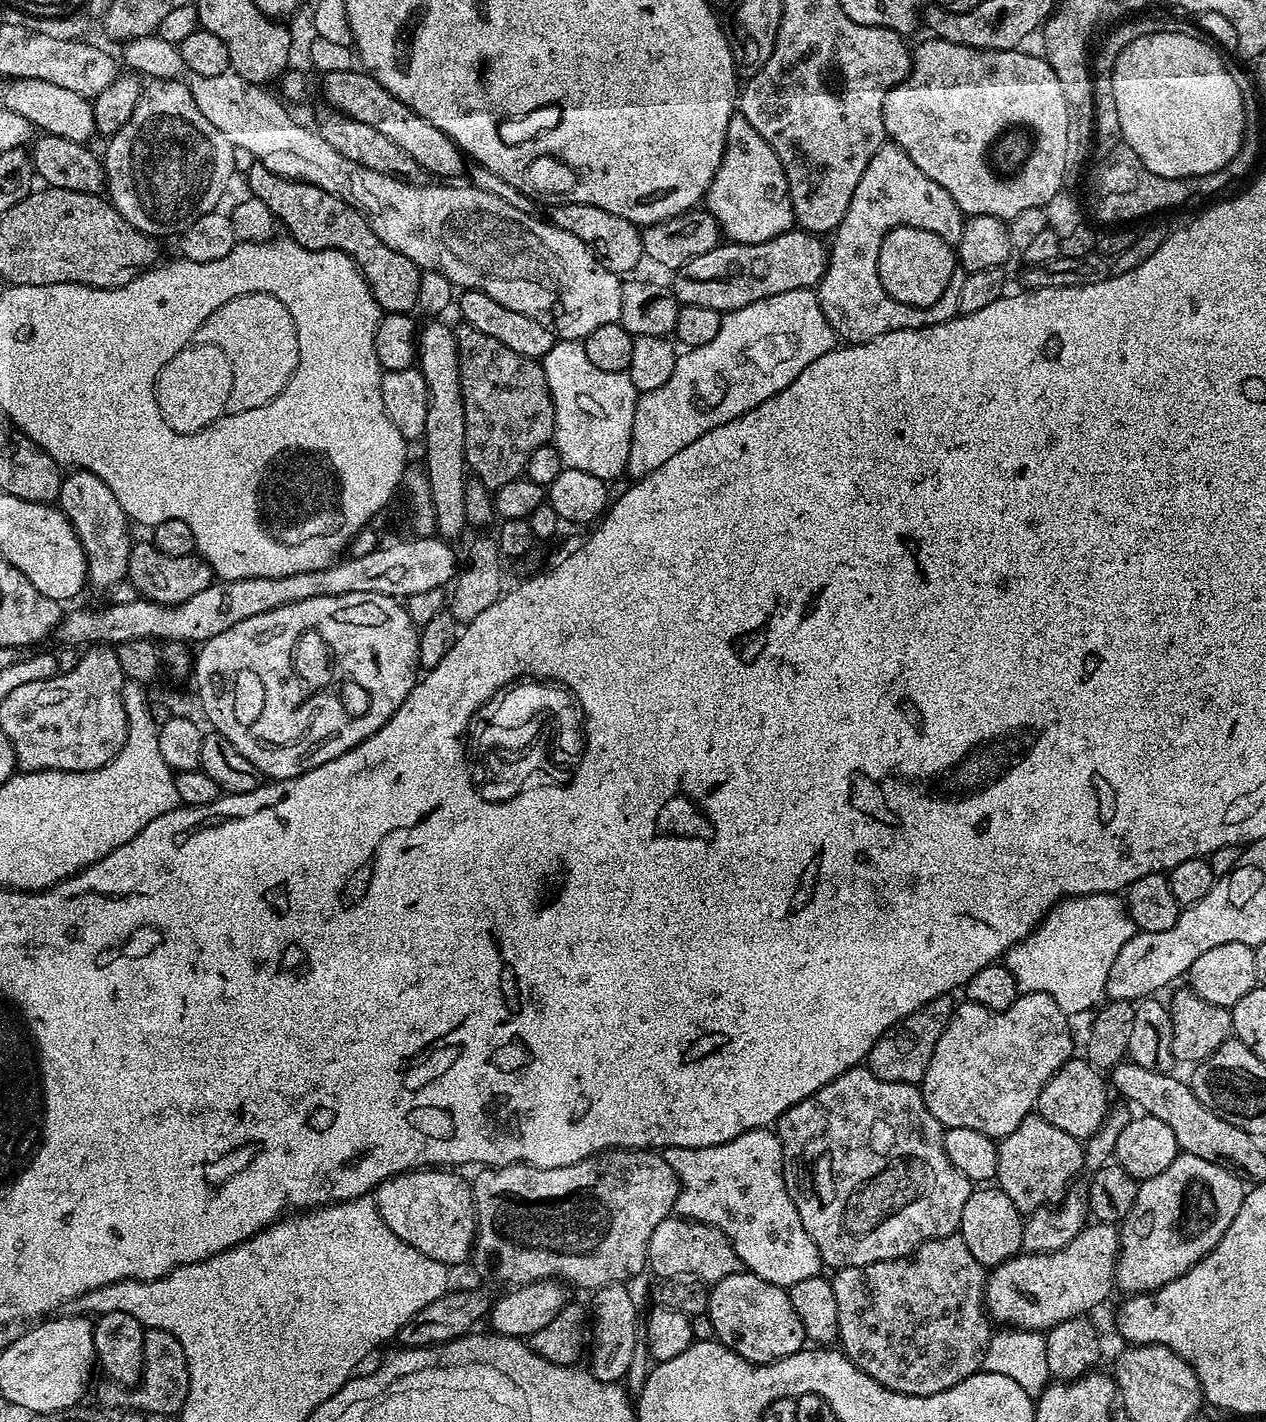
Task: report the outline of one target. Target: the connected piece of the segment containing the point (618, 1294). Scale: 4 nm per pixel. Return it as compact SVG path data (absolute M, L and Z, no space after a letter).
M625 1283L623 1284L608 1284L606 1287L595 1289L591 1295L592 1306L590 1305L590 1345L588 1348L588 1362L589 1372L592 1376L598 1378L599 1381L607 1384L619 1383L623 1381L623 1377L627 1374L632 1360L636 1354L636 1336L638 1340L638 1320L636 1324L636 1304L627 1289L629 1288Z

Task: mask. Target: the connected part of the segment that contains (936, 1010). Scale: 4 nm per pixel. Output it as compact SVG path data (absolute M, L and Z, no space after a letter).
M951 995L934 998L926 1002L926 1006L914 1010L914 1014L890 1026L890 1030L886 1030L886 1034L882 1034L882 1038L878 1038L878 1042L874 1042L868 1051L866 1067L886 1082L919 1085L926 1074L926 1066L930 1066L934 1046L938 1046L938 1038L942 1038L942 1030L946 1030L950 1018L957 1010L957 1001L952 999Z

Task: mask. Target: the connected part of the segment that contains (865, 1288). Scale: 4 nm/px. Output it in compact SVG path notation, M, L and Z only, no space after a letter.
M958 1234L928 1240L922 1246L918 1246L916 1251L909 1256L903 1256L897 1260L839 1269L831 1277L831 1282L834 1290L834 1302L838 1302L839 1347L848 1355L850 1362L854 1362L854 1366L858 1366L858 1370L870 1374L870 1378L874 1378L874 1382L878 1382L882 1387L889 1388L890 1391L898 1394L910 1394L911 1396L938 1394L942 1390L950 1390L950 1386L958 1386L958 1382L970 1378L983 1369L984 1355L994 1333L993 1325L990 1323L990 1317L984 1306L986 1269L983 1264L978 1262L978 1258L974 1258L974 1254L970 1254L966 1242L962 1242L962 1238Z

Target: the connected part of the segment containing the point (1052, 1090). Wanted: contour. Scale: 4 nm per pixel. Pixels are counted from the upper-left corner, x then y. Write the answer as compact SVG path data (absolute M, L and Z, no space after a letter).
M1073 1058L1049 1078L1046 1086L1042 1086L1042 1094L1038 1094L1035 1111L1042 1118L1046 1118L1050 1126L1058 1126L1058 1130L1070 1134L1076 1140L1086 1142L1108 1117L1110 1103L1108 1104L1107 1091L1109 1092L1109 1089L1106 1087L1105 1077L1088 1060Z

